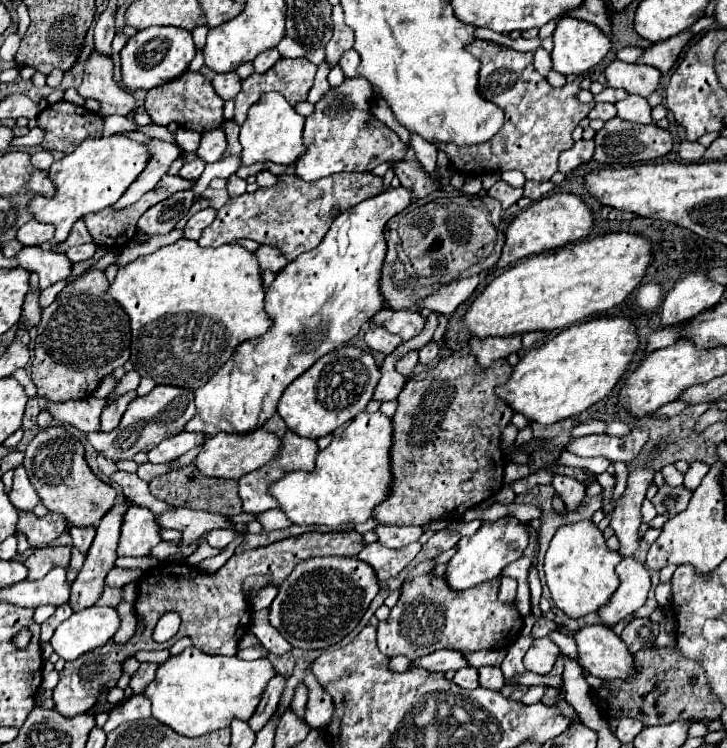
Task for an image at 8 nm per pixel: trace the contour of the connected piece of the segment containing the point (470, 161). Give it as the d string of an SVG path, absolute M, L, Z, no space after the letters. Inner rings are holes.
M473 41L469 51L481 61L479 85L481 95L505 111L505 125L493 141L457 149L455 145L437 145L445 151L459 173L487 173L487 171L511 171L517 169L531 181L549 181L557 173L557 157L561 151L573 147L571 133L581 119L587 117L583 103L577 99L579 85L587 73L579 75L573 83L553 87L533 67L531 53L505 49L493 41Z

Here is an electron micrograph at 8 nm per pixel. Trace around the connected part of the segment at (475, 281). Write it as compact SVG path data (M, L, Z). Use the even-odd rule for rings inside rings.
M467 277L461 281L453 281L449 285L443 285L439 291L435 291L433 295L429 295L425 301L419 303L419 307L427 307L431 311L443 313L443 315L451 315L463 301L467 301L475 287L479 285L479 277Z

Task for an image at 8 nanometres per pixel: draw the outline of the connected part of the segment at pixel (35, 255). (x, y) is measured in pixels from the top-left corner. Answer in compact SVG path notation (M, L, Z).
M23 247L15 255L19 267L27 271L35 271L39 275L39 287L45 289L53 285L55 281L61 281L69 277L71 273L71 261L65 257L65 253L53 253L43 251L41 247Z

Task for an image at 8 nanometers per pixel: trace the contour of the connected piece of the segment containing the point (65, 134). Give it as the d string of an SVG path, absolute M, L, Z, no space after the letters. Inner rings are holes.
M59 101L39 113L39 127L47 129L41 143L49 151L73 151L87 137L101 137L103 117L81 105Z

